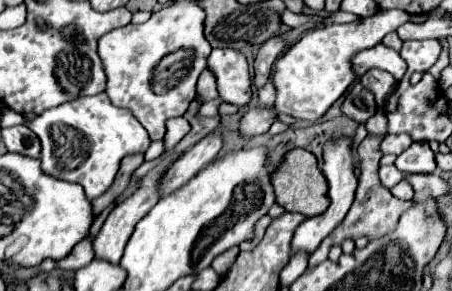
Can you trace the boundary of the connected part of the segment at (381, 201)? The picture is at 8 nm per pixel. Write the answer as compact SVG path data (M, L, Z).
M367 135L367 137L359 143L357 155L359 155L361 177L359 177L359 187L357 187L357 193L355 193L355 201L353 201L349 213L345 215L345 219L343 219L343 221L333 229L333 233L327 235L327 237L321 241L321 245L311 253L311 257L309 257L309 265L311 265L311 267L317 265L317 263L321 263L321 261L325 261L325 259L327 259L327 253L329 253L329 249L331 249L331 245L341 245L343 239L347 239L347 237L357 239L357 237L361 237L361 235L367 235L369 239L375 239L375 237L383 237L383 235L391 233L391 231L395 229L397 221L399 221L399 215L413 205L413 201L401 201L401 199L393 197L391 191L381 185L379 175L377 175L377 171L379 171L379 159L383 157L383 153L381 153L381 149L379 149L381 141L383 141L381 135Z

